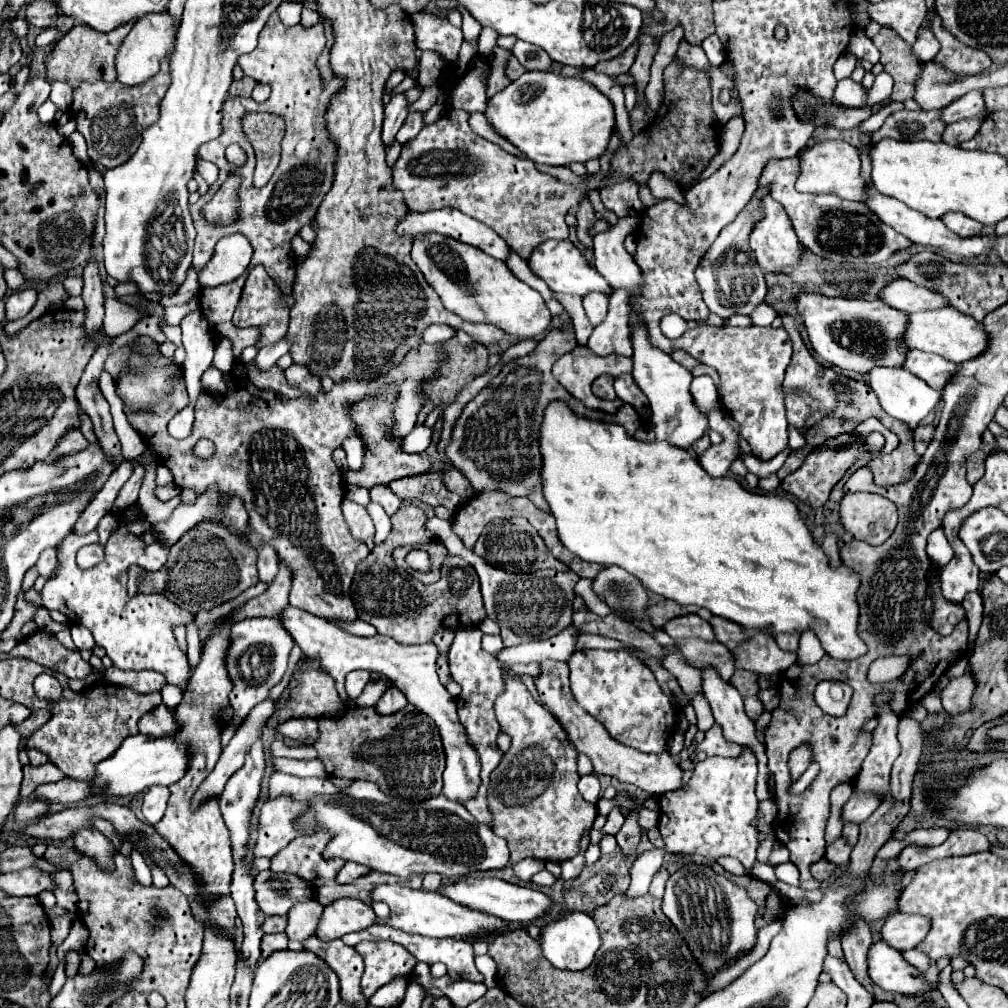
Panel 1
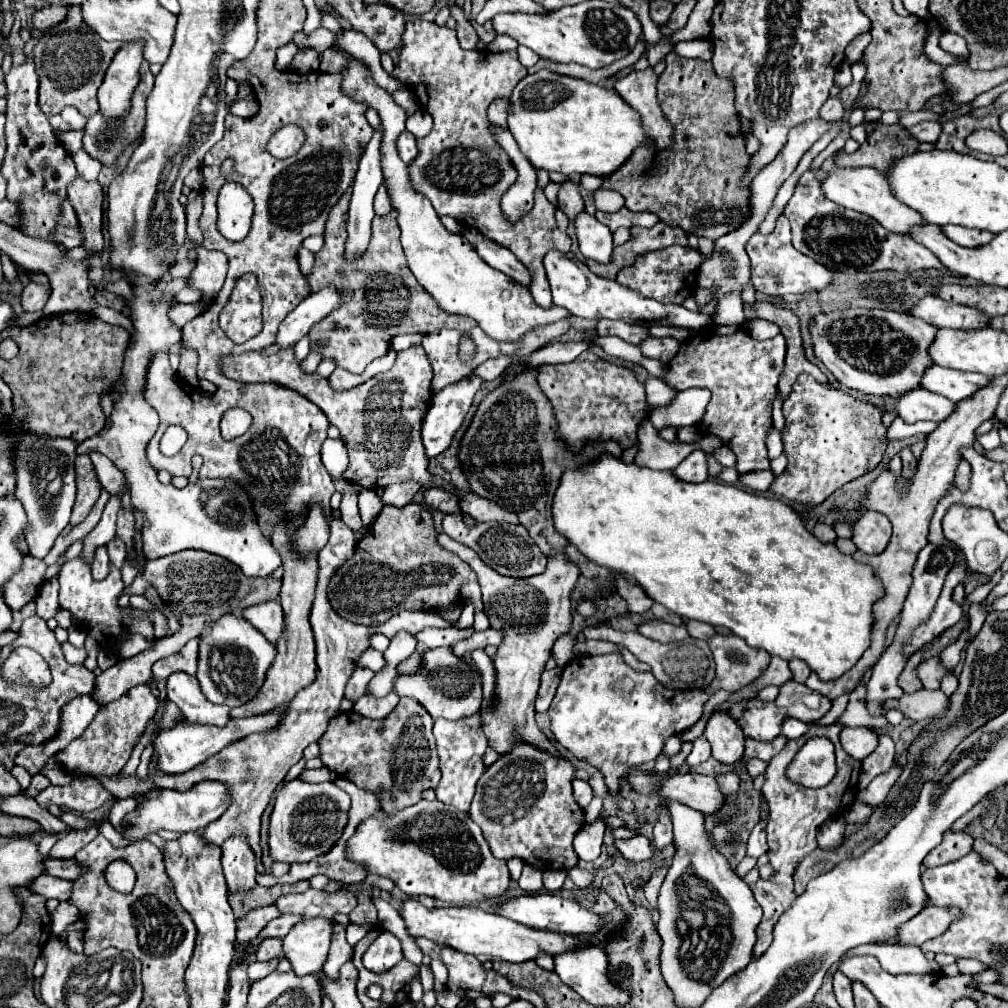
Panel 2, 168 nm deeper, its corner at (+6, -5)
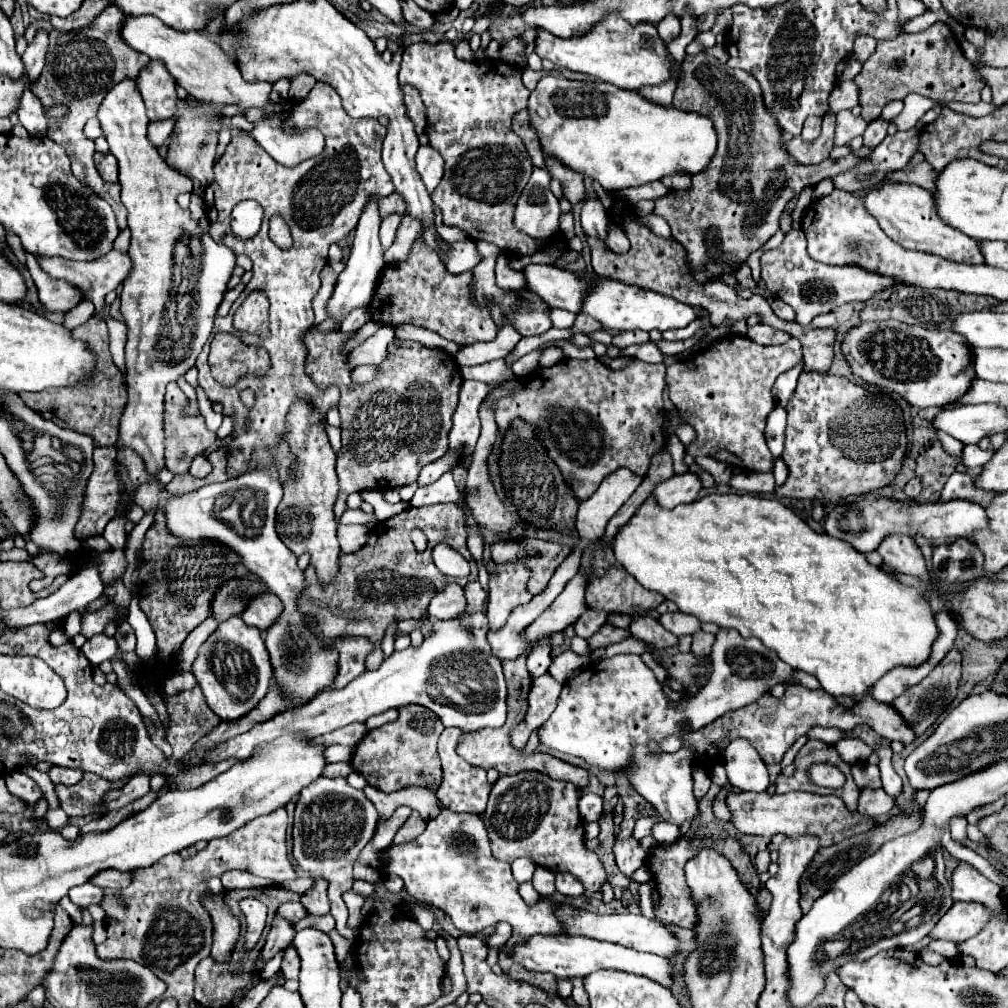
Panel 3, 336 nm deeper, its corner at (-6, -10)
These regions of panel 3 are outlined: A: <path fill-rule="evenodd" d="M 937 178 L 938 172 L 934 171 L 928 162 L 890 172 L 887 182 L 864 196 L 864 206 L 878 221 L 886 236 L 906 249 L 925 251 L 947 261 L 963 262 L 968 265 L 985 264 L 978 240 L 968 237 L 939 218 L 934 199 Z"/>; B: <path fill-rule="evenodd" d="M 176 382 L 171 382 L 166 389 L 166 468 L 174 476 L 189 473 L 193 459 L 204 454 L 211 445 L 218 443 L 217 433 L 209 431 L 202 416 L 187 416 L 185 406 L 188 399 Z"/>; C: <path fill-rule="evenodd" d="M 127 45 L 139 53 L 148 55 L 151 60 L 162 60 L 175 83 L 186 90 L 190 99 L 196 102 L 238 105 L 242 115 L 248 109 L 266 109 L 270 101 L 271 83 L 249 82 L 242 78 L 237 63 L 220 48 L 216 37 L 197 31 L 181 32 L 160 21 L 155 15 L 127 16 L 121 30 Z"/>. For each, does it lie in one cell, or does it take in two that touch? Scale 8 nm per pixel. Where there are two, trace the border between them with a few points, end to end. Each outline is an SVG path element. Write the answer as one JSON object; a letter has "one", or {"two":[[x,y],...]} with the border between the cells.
{"A":{"two":[[887,182],[896,181],[917,184],[933,194]]},"B":"one","C":"one"}

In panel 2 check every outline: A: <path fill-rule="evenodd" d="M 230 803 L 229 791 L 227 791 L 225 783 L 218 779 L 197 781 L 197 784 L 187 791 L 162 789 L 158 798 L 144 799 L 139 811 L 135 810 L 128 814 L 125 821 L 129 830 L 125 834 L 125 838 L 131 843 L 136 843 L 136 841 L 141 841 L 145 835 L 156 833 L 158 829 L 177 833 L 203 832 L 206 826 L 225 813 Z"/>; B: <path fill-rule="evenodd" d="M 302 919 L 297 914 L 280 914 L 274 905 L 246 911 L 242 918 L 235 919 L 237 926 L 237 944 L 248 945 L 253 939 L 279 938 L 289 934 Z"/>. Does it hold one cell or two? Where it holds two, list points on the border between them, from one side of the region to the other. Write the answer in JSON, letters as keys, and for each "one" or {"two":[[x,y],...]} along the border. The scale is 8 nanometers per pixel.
{"A":"one","B":{"two":[[281,914],[274,917],[257,934],[257,938]]}}

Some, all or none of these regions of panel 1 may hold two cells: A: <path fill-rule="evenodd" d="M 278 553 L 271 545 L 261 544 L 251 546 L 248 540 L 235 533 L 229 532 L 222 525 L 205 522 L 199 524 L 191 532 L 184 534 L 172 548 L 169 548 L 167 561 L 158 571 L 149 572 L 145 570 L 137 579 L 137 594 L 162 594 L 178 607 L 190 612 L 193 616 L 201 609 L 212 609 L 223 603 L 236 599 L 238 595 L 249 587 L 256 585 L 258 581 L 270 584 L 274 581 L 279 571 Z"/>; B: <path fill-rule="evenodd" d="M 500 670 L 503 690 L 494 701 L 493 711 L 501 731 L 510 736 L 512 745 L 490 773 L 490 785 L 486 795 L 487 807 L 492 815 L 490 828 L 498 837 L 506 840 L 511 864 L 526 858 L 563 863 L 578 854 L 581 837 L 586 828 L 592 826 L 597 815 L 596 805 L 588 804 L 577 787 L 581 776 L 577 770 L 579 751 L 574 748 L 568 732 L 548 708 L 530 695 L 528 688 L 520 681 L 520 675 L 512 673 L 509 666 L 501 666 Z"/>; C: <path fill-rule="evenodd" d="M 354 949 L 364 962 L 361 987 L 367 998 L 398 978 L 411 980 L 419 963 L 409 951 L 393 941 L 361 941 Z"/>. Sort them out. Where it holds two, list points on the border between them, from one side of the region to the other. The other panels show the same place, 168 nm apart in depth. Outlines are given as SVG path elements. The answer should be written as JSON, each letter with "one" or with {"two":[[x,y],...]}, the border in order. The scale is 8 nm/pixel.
{"A":{"two":[[254,547],[256,564],[259,580]]},"B":"one","C":"one"}

